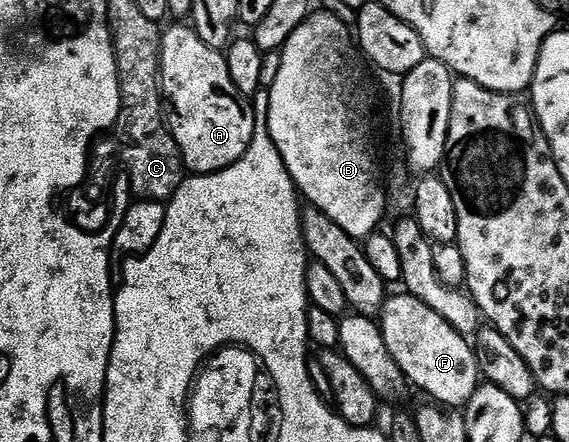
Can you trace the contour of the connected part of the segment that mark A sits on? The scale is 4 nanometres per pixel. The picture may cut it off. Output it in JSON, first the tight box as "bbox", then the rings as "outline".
{"bbox":[159,22,257,176],"outline":[[[175,22],[172,28],[162,29],[159,87],[169,109],[171,136],[177,142],[188,173],[208,176],[211,172],[219,172],[240,160],[245,150],[249,150],[257,123],[255,112],[247,105],[250,104],[248,97],[242,96],[237,86],[233,86],[226,55],[201,42],[194,27]]]}

